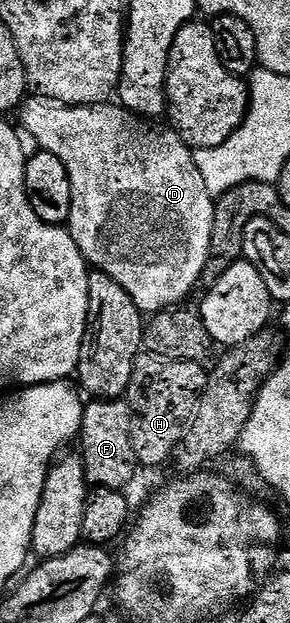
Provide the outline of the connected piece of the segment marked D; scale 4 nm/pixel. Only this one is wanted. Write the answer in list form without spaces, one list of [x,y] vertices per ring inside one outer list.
[[[41,95],[27,96],[20,106],[22,113],[21,128],[28,130],[29,134],[39,143],[41,152],[56,155],[60,163],[64,163],[64,171],[68,171],[68,183],[72,187],[72,207],[68,228],[78,250],[82,252],[87,266],[93,267],[104,275],[112,275],[128,295],[132,295],[132,303],[143,315],[161,313],[163,309],[178,307],[182,301],[202,281],[202,273],[210,262],[210,248],[212,247],[212,223],[214,222],[215,197],[210,194],[208,187],[204,187],[204,179],[200,175],[200,167],[196,167],[194,154],[189,145],[185,145],[180,135],[169,124],[159,123],[154,119],[138,117],[129,109],[122,108],[118,103],[104,105],[60,105],[51,101],[49,97]]]

